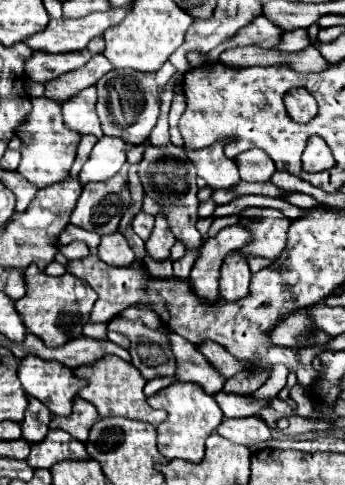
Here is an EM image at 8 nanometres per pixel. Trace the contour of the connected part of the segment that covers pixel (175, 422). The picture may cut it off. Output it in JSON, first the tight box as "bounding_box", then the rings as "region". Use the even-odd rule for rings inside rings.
{"bounding_box":[148,382,222,462],"region":[[[172,382],[170,386],[162,388],[154,396],[148,398],[152,408],[162,408],[168,412],[168,418],[158,426],[158,450],[168,460],[182,458],[190,462],[200,462],[204,458],[204,442],[206,438],[218,428],[222,422],[222,410],[212,396],[208,396],[200,384],[188,382]]]}

